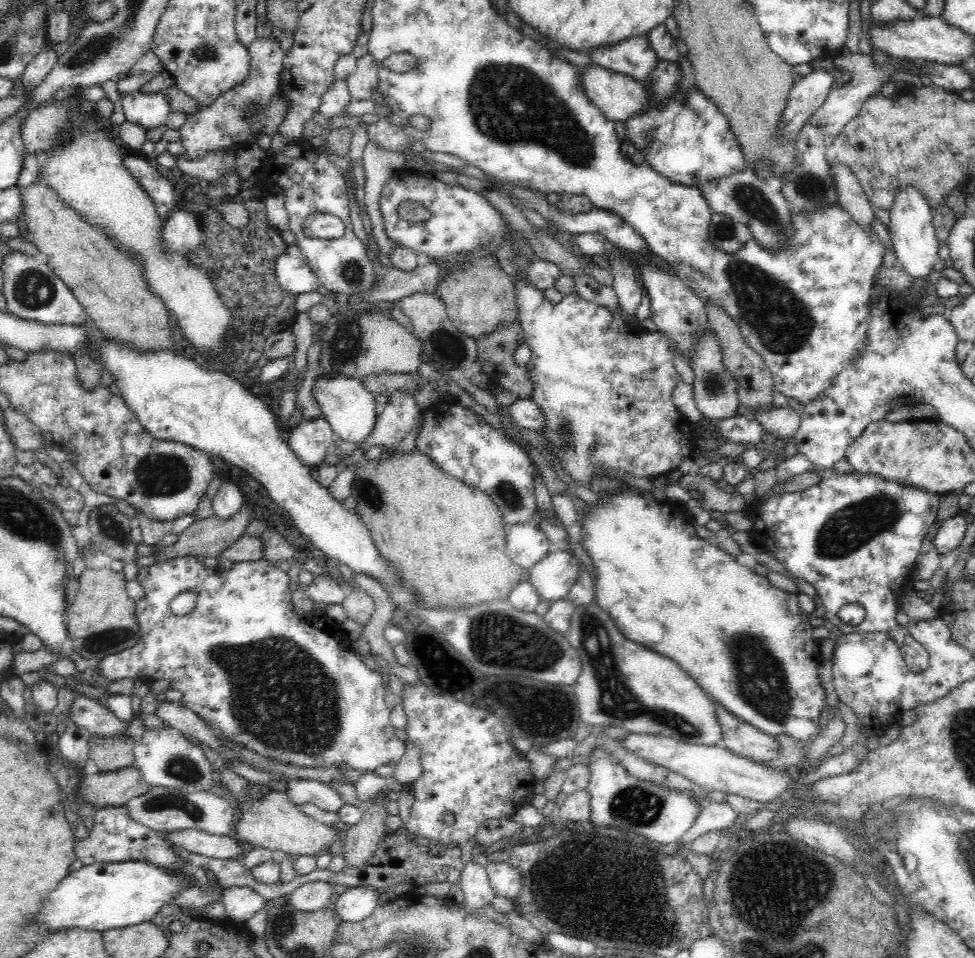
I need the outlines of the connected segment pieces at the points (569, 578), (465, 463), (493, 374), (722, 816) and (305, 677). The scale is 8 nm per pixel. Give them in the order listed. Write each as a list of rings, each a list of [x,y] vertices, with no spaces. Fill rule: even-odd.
[[[554,549],[528,571],[529,582],[542,601],[556,602],[567,599],[582,571],[582,562],[570,550]]]
[[[456,401],[451,406],[444,402],[438,408],[431,406],[422,411],[421,421],[417,427],[418,432],[414,440],[415,446],[413,450],[424,453],[446,475],[450,475],[458,481],[464,481],[464,484],[486,493],[492,499],[492,503],[498,507],[500,519],[506,526],[535,523],[537,502],[534,494],[533,463],[526,451],[506,439],[501,428],[498,429],[492,426],[482,418],[482,415],[480,416],[474,411],[463,411]]]
[[[508,323],[476,340],[477,361],[483,366],[483,371],[488,375],[491,383],[495,382],[498,387],[516,394],[518,399],[530,399],[532,384],[528,378],[528,371],[525,367],[518,367],[513,357],[514,350],[522,342],[525,342],[525,336],[520,323]]]
[[[710,803],[703,808],[696,816],[692,826],[680,837],[676,845],[692,844],[696,838],[706,834],[706,832],[714,832],[714,830],[728,829],[739,821],[739,816],[726,803]]]
[[[180,556],[173,559],[166,559],[162,562],[155,562],[150,566],[142,566],[138,568],[136,580],[144,589],[144,598],[135,602],[135,616],[138,623],[139,635],[138,643],[132,648],[128,648],[123,652],[105,656],[102,660],[96,662],[96,668],[92,676],[104,677],[110,683],[116,680],[129,678],[130,680],[144,681],[148,684],[157,680],[166,680],[168,688],[178,690],[182,693],[180,705],[188,708],[188,710],[196,713],[199,718],[210,726],[219,735],[226,737],[232,743],[244,747],[248,750],[258,752],[260,756],[266,756],[270,760],[278,760],[282,764],[296,764],[296,766],[317,766],[331,767],[336,764],[346,764],[347,773],[351,768],[357,772],[366,772],[368,770],[376,770],[382,764],[398,764],[402,755],[406,752],[405,741],[400,740],[395,734],[395,728],[390,723],[390,709],[386,707],[384,701],[384,683],[382,675],[376,673],[366,667],[363,660],[350,649],[352,644],[347,640],[340,631],[332,627],[324,618],[305,618],[300,619],[294,612],[291,600],[291,580],[289,576],[264,559],[244,561],[234,563],[230,569],[220,572],[212,567],[206,567],[204,563],[200,563],[195,556]],[[193,591],[196,593],[196,609],[188,616],[174,616],[169,608],[171,600],[182,592]],[[280,682],[280,688],[272,690],[270,688]],[[286,682],[286,694],[282,692]],[[278,696],[278,702],[272,702],[272,698]]]

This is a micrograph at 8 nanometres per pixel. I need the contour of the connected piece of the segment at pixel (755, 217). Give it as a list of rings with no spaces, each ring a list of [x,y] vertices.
[[[751,168],[746,172],[722,178],[718,182],[708,182],[702,186],[703,197],[712,212],[724,213],[736,221],[747,225],[751,239],[769,252],[782,252],[792,246],[793,226],[789,204],[778,190],[772,190],[766,182],[759,180]]]

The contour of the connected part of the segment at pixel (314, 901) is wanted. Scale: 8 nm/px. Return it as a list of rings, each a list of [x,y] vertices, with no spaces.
[[[314,881],[301,884],[288,895],[287,902],[300,912],[314,912],[328,904],[330,894],[333,894],[330,884]]]

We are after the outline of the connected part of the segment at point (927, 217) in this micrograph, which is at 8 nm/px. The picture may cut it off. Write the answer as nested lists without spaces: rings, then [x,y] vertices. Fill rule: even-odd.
[[[913,186],[904,188],[896,193],[892,208],[889,210],[891,217],[889,222],[889,234],[892,239],[892,249],[896,265],[905,270],[912,282],[918,278],[924,278],[938,269],[940,265],[938,252],[940,246],[932,224],[933,214],[922,197],[922,193]]]

